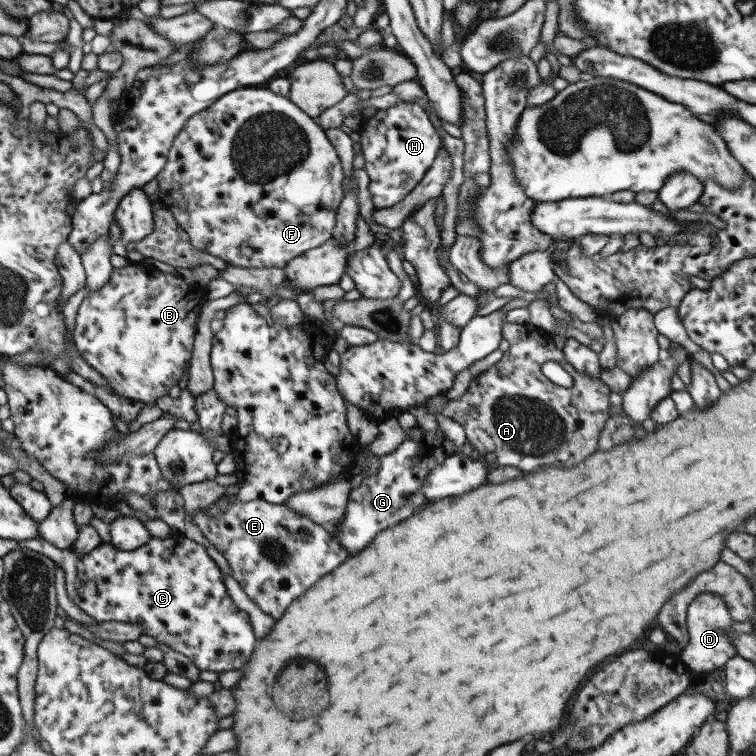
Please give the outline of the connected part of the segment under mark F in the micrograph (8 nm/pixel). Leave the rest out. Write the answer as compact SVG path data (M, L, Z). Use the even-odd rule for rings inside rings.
M242 87L239 90L228 92L215 104L192 116L182 131L176 136L168 154L168 160L157 174L159 183L158 201L163 208L168 209L180 227L188 233L190 243L194 247L209 252L226 261L228 266L238 266L247 269L276 267L284 269L290 260L302 256L311 248L322 246L332 239L335 226L336 212L345 196L347 181L344 177L344 168L332 143L314 118L303 112L298 105L291 102L288 97L279 96L268 88Z

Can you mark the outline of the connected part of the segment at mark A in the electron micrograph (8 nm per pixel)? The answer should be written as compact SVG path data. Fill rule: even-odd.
M504 322L501 334L510 343L501 360L490 366L487 371L480 371L476 377L469 379L467 391L457 400L449 400L441 414L464 428L467 441L478 450L480 456L494 454L498 467L512 466L530 472L542 464L566 464L570 468L582 462L586 456L598 449L600 433L611 417L608 412L610 387L599 377L588 377L586 373L580 373L568 364L564 360L563 352L554 345L551 333L540 332L530 322L523 325ZM548 360L559 362L570 374L573 379L571 388L556 385L543 376L540 366ZM470 408L478 411L478 418L470 416Z

